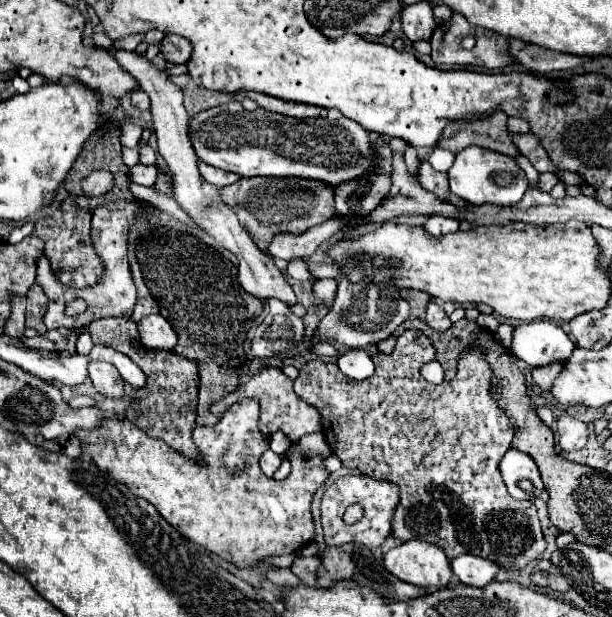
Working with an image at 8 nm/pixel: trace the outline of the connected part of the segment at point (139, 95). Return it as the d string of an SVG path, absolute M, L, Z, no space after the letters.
M136 90L132 96L132 104L138 108L138 110L150 110L150 98L144 90Z

